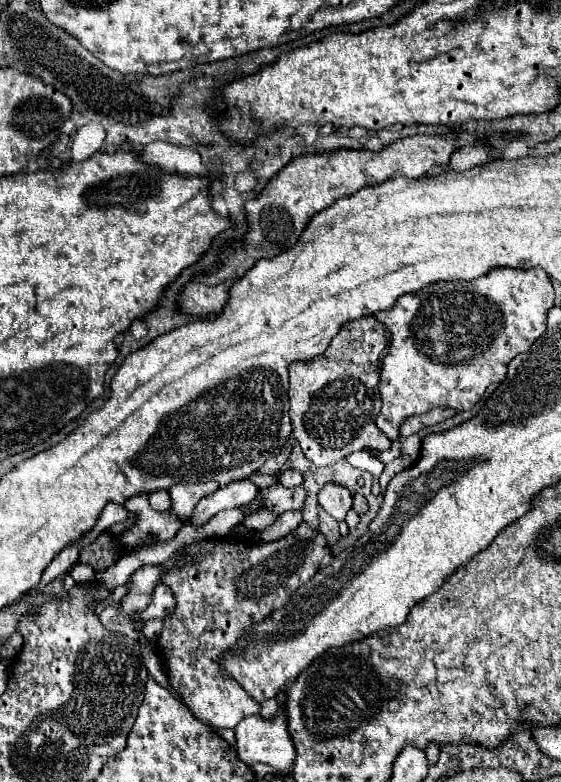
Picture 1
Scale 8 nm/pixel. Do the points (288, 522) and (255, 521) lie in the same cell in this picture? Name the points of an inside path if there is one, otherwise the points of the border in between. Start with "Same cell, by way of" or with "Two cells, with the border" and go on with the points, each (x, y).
Two cells, with the border (257, 533), (259, 531), (264, 530), (264, 528), (270, 527), (277, 517)

